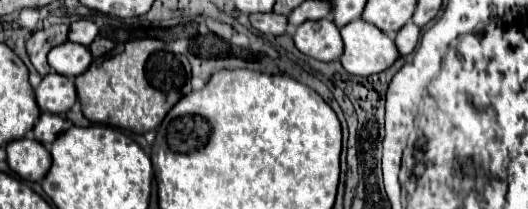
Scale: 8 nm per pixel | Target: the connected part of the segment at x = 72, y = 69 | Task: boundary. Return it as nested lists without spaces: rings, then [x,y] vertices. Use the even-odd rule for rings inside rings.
[[[68,40],[60,46],[56,46],[54,50],[50,50],[48,62],[50,62],[52,70],[60,72],[62,76],[76,78],[78,74],[88,70],[88,66],[92,62],[92,52],[88,46],[82,46],[82,44]]]

